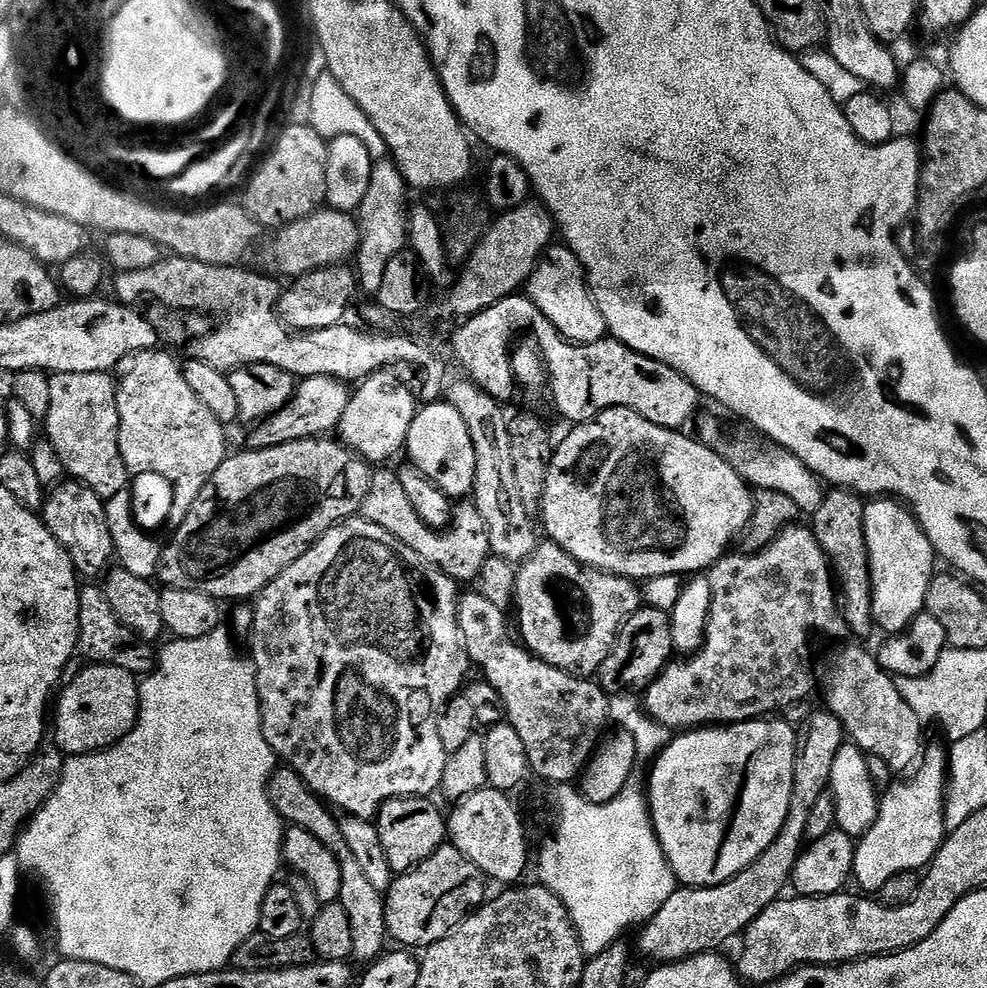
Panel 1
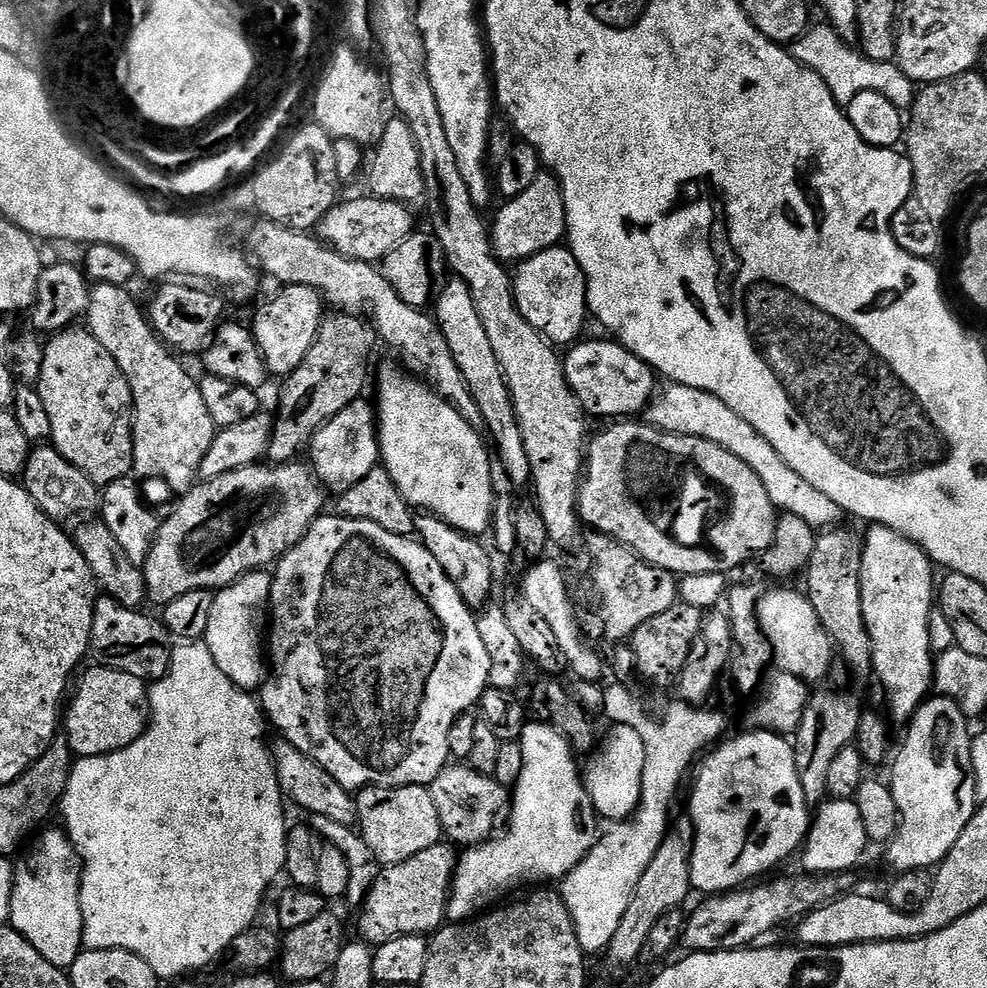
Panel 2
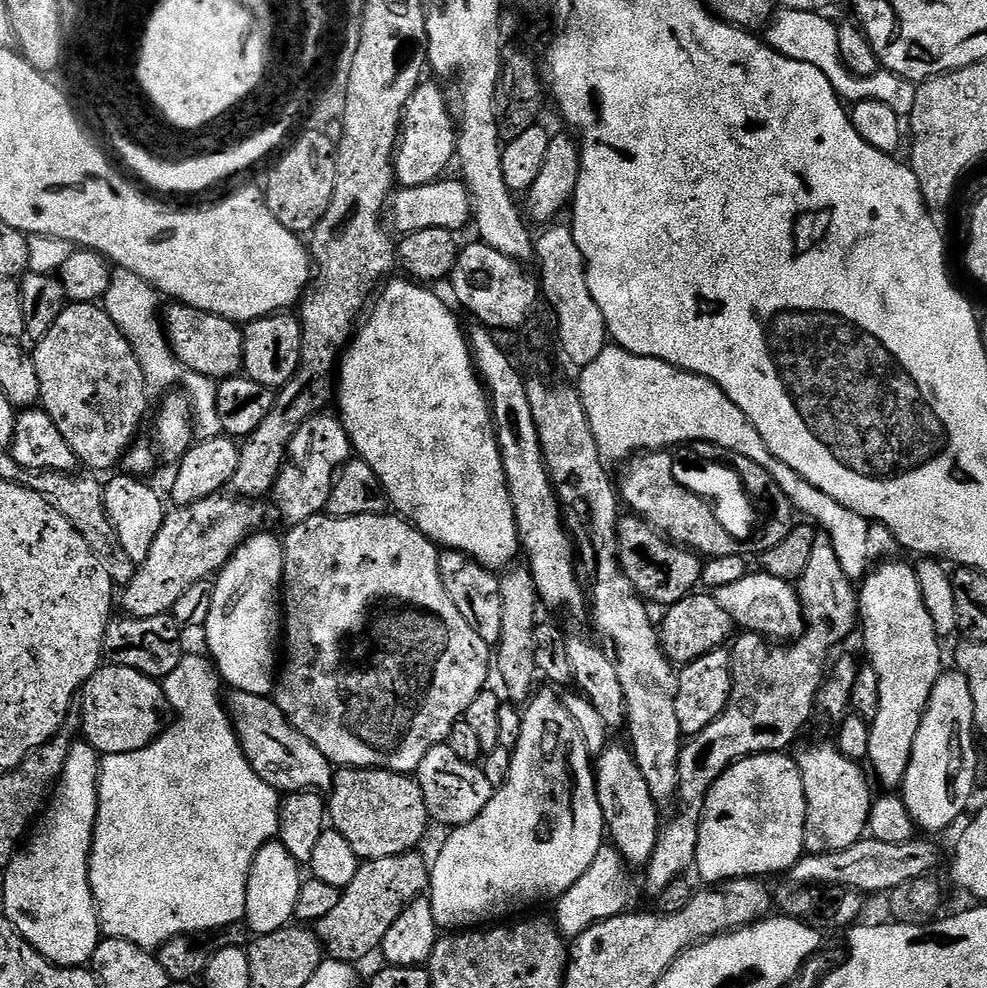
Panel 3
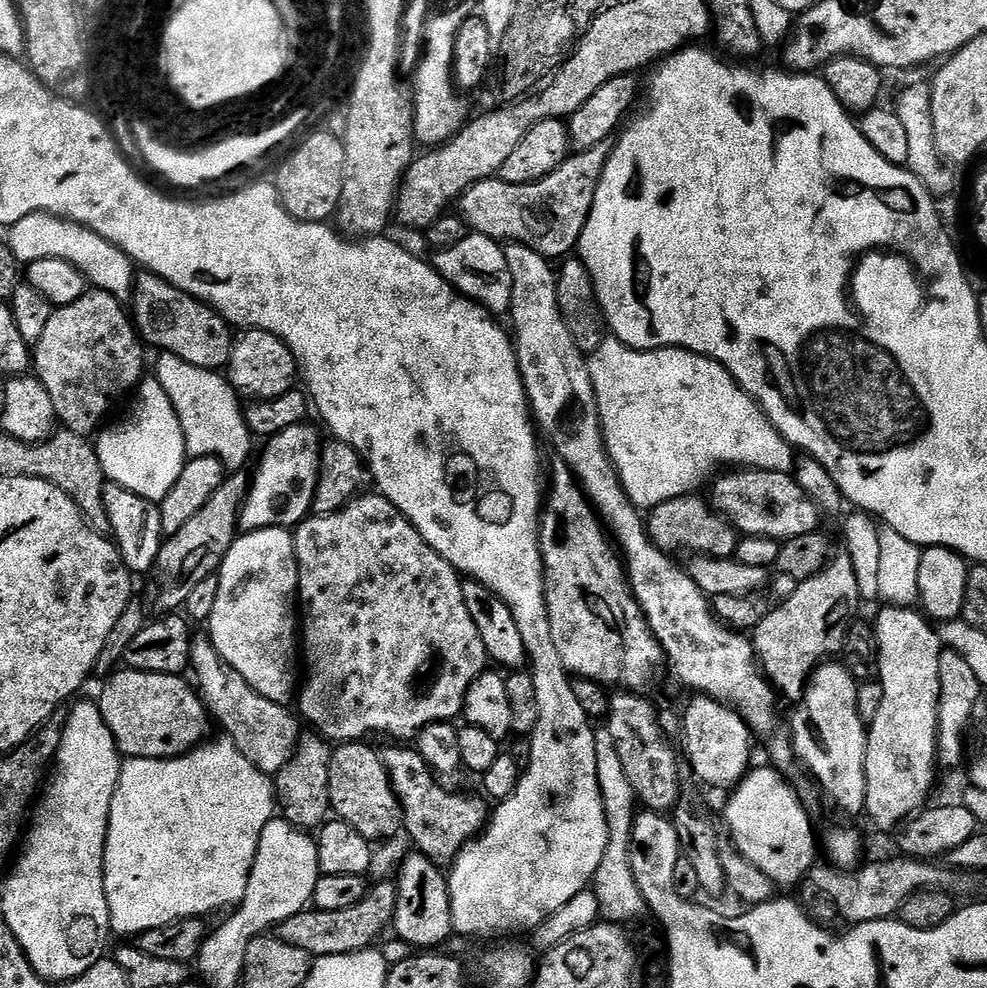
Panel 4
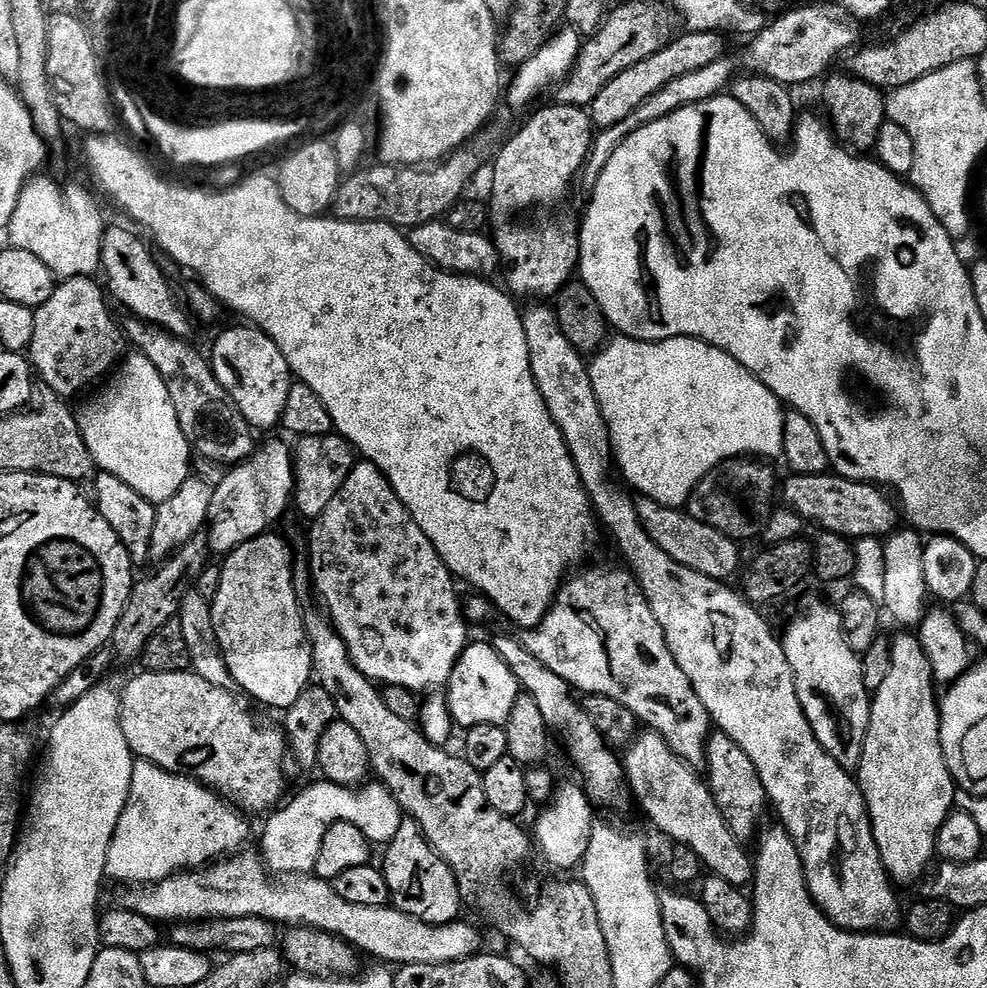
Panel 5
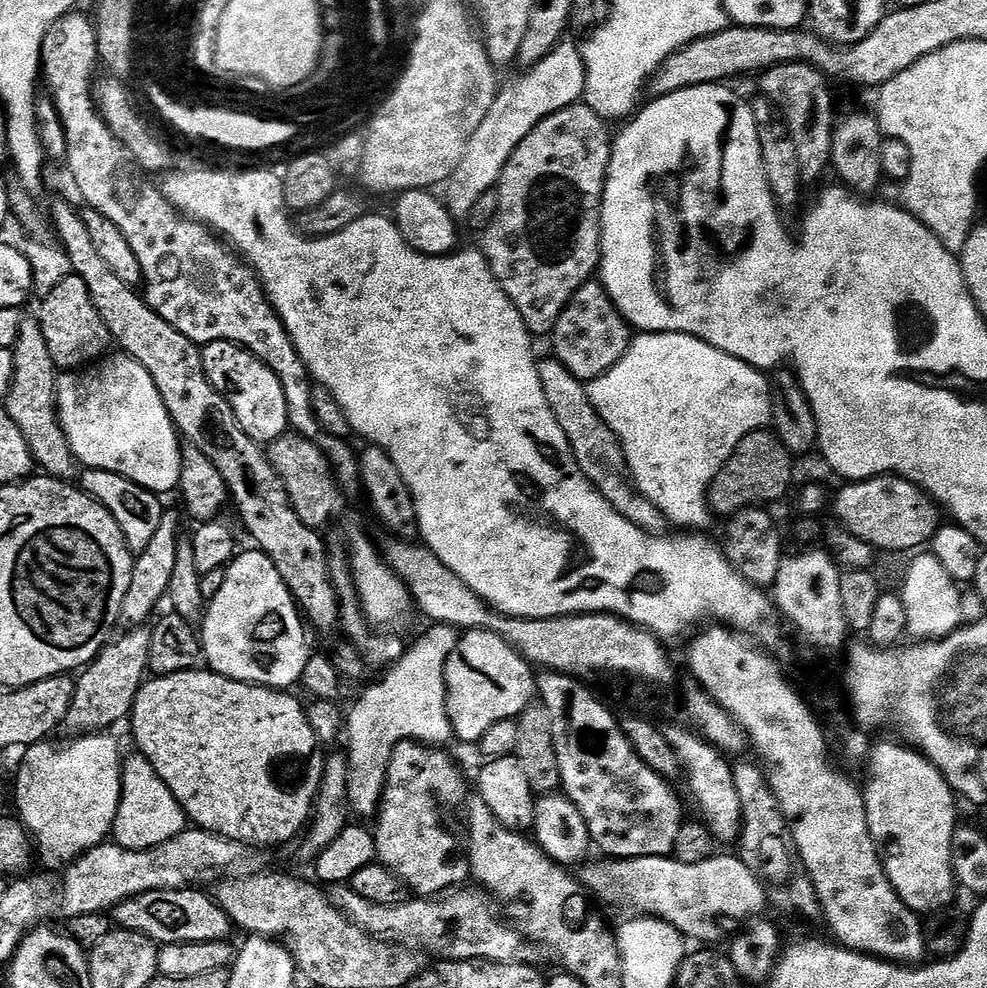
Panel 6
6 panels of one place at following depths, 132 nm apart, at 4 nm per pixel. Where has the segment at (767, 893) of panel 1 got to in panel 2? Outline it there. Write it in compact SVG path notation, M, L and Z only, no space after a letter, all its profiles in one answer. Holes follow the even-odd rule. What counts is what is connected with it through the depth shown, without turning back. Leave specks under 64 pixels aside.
M813 691L809 695L800 728L794 733L798 778L802 782L802 790L809 805L819 805L825 799L828 791L826 774L830 774L830 766L833 765L834 758L847 744L855 741L861 711L862 705L844 692Z

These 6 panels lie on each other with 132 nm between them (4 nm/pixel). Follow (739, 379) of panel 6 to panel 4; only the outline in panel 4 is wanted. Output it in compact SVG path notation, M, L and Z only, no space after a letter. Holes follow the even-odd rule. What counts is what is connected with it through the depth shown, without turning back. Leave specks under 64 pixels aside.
M604 338L590 352L587 361L604 441L622 486L636 508L651 510L662 502L695 493L699 489L696 487L719 464L741 469L761 468L767 472L793 471L792 445L782 438L755 398L742 390L728 369L709 356L699 356L685 348L629 348L618 339Z

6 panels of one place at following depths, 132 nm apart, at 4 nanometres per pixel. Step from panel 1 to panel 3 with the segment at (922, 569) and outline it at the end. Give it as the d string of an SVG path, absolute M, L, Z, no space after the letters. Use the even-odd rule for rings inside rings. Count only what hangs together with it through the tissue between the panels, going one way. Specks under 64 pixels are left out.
M884 562L881 568L873 567L858 592L864 644L872 659L869 660L870 666L878 674L880 695L878 714L870 721L872 733L867 763L872 764L877 778L888 790L899 789L907 778L918 726L928 709L934 682L938 682L942 671L942 640L936 635L930 610L926 610L916 569L911 563L892 563L896 562Z

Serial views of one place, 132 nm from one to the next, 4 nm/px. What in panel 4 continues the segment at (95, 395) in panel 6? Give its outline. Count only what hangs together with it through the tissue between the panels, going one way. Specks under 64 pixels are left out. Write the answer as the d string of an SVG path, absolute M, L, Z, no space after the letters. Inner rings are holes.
M156 379L141 380L131 400L132 409L128 417L117 424L109 423L95 437L98 462L111 483L147 500L159 502L166 498L166 494L170 494L174 482L178 482L178 474L182 474L184 469L188 456L184 435L172 403Z

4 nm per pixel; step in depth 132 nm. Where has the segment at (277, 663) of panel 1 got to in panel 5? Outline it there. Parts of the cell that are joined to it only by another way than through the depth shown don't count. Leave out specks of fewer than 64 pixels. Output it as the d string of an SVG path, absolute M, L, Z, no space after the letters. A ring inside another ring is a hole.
M357 462L350 470L350 478L346 478L346 482L342 482L342 490L338 490L338 494L334 494L334 502L330 502L330 506L326 506L326 510L322 510L319 518L311 521L310 528L312 528L312 533L308 536L306 556L312 569L312 587L318 600L321 600L319 603L326 609L328 619L338 630L342 642L346 642L346 650L350 650L350 658L358 671L377 685L400 686L417 694L435 693L437 690L443 689L448 683L458 658L470 643L470 637L468 637L470 625L464 619L462 596L456 593L457 581L454 579L454 574L445 566L444 559L438 554L438 550L430 542L430 538L426 538L422 526L418 526L418 522L414 522L414 518L406 510L406 506L398 498L398 494L394 494L390 482L380 473L378 466L367 462Z

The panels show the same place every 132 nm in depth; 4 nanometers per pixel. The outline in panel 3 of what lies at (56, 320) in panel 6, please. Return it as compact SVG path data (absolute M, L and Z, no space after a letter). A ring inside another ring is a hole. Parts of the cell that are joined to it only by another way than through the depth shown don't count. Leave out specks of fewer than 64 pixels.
M73 304L62 310L58 322L46 333L46 338L35 341L31 349L32 361L38 370L38 386L40 387L40 404L50 418L54 418L54 426L62 433L62 438L70 442L70 450L74 450L77 461L84 464L85 469L93 473L111 473L115 464L119 465L133 447L136 435L144 424L144 415L148 412L148 396L150 389L144 381L142 366L130 346L130 342L114 326L110 314L99 304Z

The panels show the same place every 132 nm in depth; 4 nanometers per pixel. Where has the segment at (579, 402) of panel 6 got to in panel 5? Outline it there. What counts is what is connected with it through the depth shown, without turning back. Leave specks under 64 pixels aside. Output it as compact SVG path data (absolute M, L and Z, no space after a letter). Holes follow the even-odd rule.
M644 498L639 501L638 513L640 515L640 524L644 527L646 534L650 536L661 550L666 554L670 554L670 558L674 558L674 562L678 562L698 574L706 574L706 578L714 578L715 580L723 580L725 582L731 581L730 578L736 571L736 575L741 571L741 545L737 541L731 540L726 534L722 534L718 530L698 522L693 516L689 516L687 511L678 508L663 508L658 502Z

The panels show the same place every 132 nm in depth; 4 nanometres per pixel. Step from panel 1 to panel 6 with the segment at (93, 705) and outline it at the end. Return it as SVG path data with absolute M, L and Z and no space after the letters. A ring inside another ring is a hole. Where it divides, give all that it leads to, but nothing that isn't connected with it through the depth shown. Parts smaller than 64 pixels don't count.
M193 670L170 674L169 676L156 676L141 686L140 692L136 695L130 717L132 736L136 739L137 746L140 747L137 748L139 755L146 757L151 762L154 770L162 778L162 782L166 782L170 794L174 794L174 798L182 806L185 817L195 827L219 836L225 836L231 840L237 840L239 844L249 846L257 844L260 848L272 848L275 844L284 844L287 840L294 839L296 835L299 837L305 831L306 825L313 815L316 796L320 792L320 783L324 777L324 762L326 759L325 749L317 740L308 721L305 705L303 703L300 705L292 697L293 693L288 690L265 688L258 684L243 684L237 680L220 676L211 670L200 671Z

